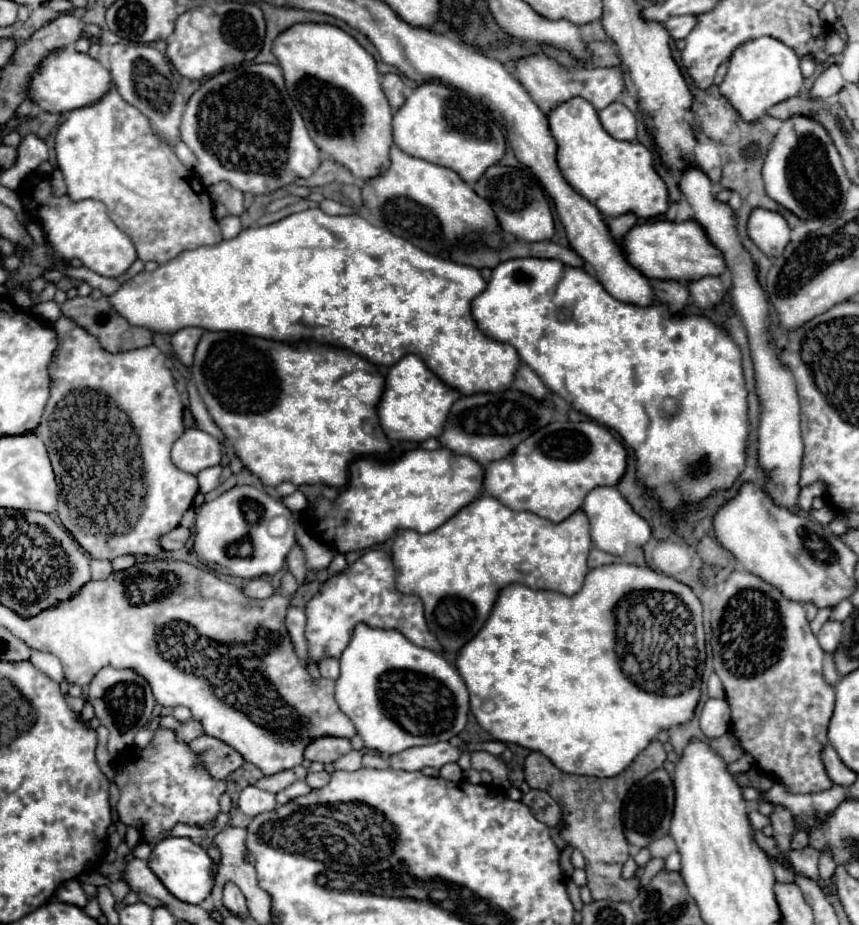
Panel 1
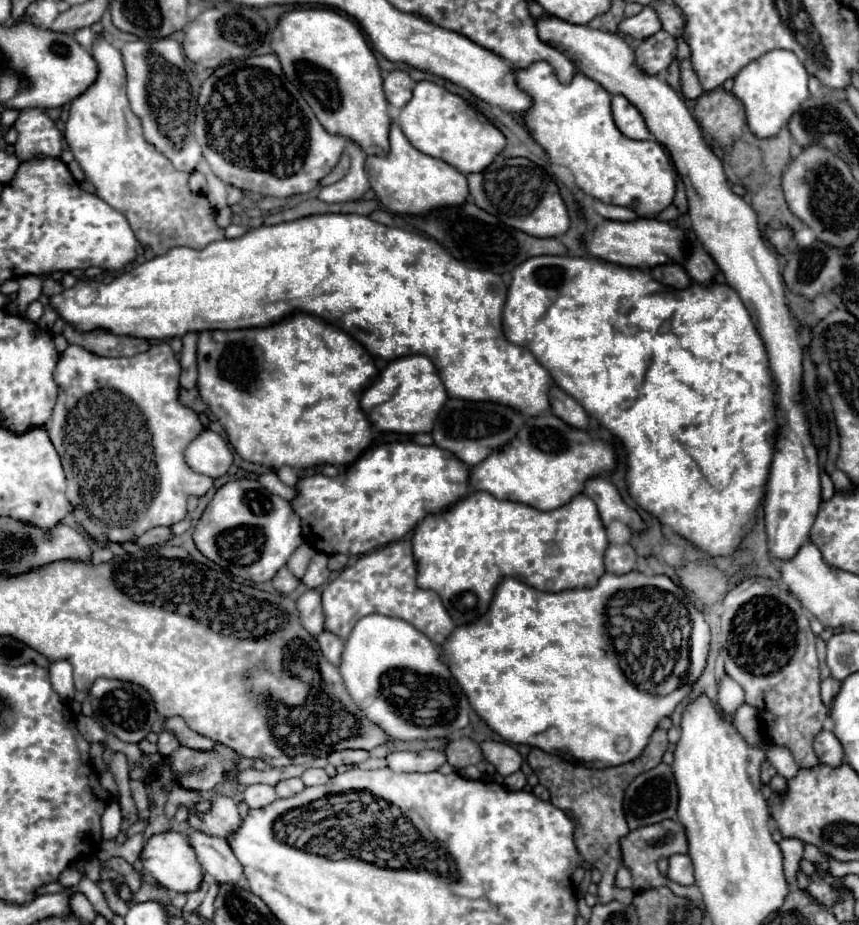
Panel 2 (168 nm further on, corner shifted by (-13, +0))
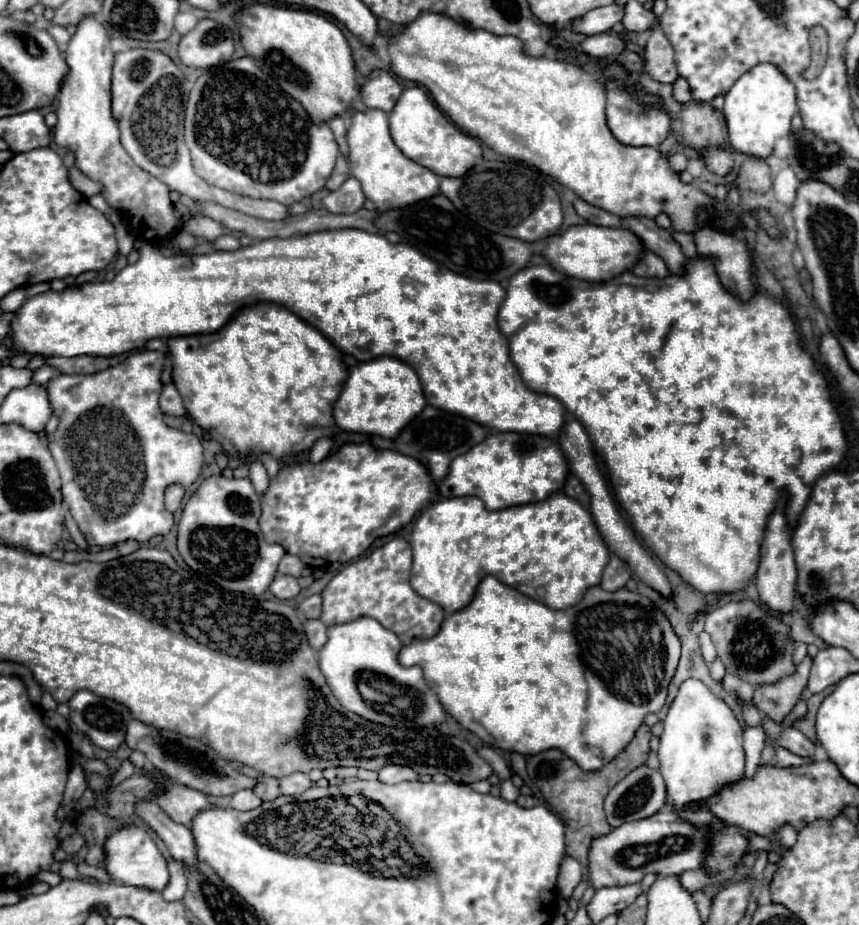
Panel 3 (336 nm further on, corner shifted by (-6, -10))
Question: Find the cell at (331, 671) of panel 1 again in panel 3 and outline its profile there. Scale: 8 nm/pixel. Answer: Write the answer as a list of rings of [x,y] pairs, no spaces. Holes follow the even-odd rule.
[[[319,619],[305,621],[303,627],[305,627],[305,635],[307,635],[309,645],[311,645],[315,651],[319,651],[319,649],[327,643],[327,627],[325,627],[323,621],[319,621]]]

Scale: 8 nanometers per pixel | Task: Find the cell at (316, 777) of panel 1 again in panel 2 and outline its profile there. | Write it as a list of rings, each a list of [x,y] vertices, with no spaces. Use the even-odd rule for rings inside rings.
[[[306,769],[302,775],[300,775],[300,779],[302,779],[302,783],[304,785],[322,785],[322,783],[326,783],[330,777],[326,775],[326,771],[324,769]]]

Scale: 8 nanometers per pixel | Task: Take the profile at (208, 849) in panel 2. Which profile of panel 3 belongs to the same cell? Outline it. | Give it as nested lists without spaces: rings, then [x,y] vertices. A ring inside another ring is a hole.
[[[141,801],[135,809],[135,813],[151,827],[157,831],[157,835],[163,839],[167,849],[177,861],[183,861],[187,865],[193,865],[201,869],[201,861],[197,859],[197,845],[191,829],[185,825],[175,823],[155,801]]]

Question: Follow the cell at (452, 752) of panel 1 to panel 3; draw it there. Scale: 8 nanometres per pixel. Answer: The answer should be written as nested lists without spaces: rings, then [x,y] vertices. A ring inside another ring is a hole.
[[[385,765],[379,771],[379,781],[383,783],[403,783],[403,781],[417,781],[419,773],[415,773],[407,765]]]

